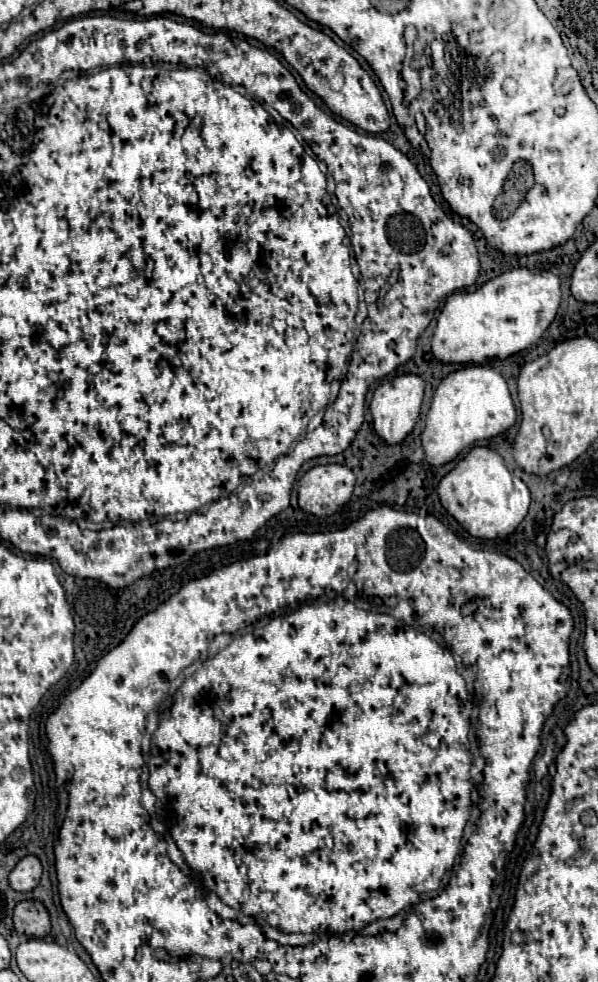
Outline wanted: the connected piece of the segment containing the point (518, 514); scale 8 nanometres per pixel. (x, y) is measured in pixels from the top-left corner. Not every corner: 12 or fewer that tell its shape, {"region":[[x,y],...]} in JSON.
{"region":[[472,447],[442,477],[444,509],[474,537],[516,531],[530,491]]}

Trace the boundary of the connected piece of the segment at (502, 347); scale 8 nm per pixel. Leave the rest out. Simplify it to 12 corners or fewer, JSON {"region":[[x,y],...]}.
{"region":[[510,269],[446,299],[442,363],[506,359],[542,337],[560,279]]}

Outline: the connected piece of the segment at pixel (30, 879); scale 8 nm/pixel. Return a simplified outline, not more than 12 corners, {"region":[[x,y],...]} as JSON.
{"region":[[26,855],[8,881],[14,891],[32,891],[40,883],[38,857]]}

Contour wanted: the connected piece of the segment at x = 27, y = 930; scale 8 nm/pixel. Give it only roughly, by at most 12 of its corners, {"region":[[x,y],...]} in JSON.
{"region":[[40,901],[14,907],[14,929],[46,937],[50,917]]}

